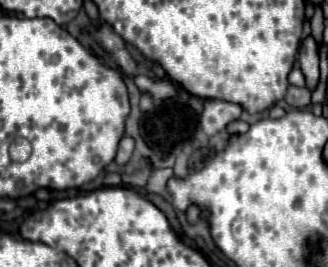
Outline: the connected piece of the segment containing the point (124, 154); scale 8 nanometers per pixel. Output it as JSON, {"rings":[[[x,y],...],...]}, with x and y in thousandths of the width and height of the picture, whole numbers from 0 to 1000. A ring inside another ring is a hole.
{"rings":[[[378,513],[378,521],[366,528],[360,573],[354,573],[354,610],[360,610],[366,625],[384,618],[384,610],[396,603],[396,588],[402,588],[402,566],[409,566],[409,536],[402,536],[402,521],[396,521],[396,513]]]}

